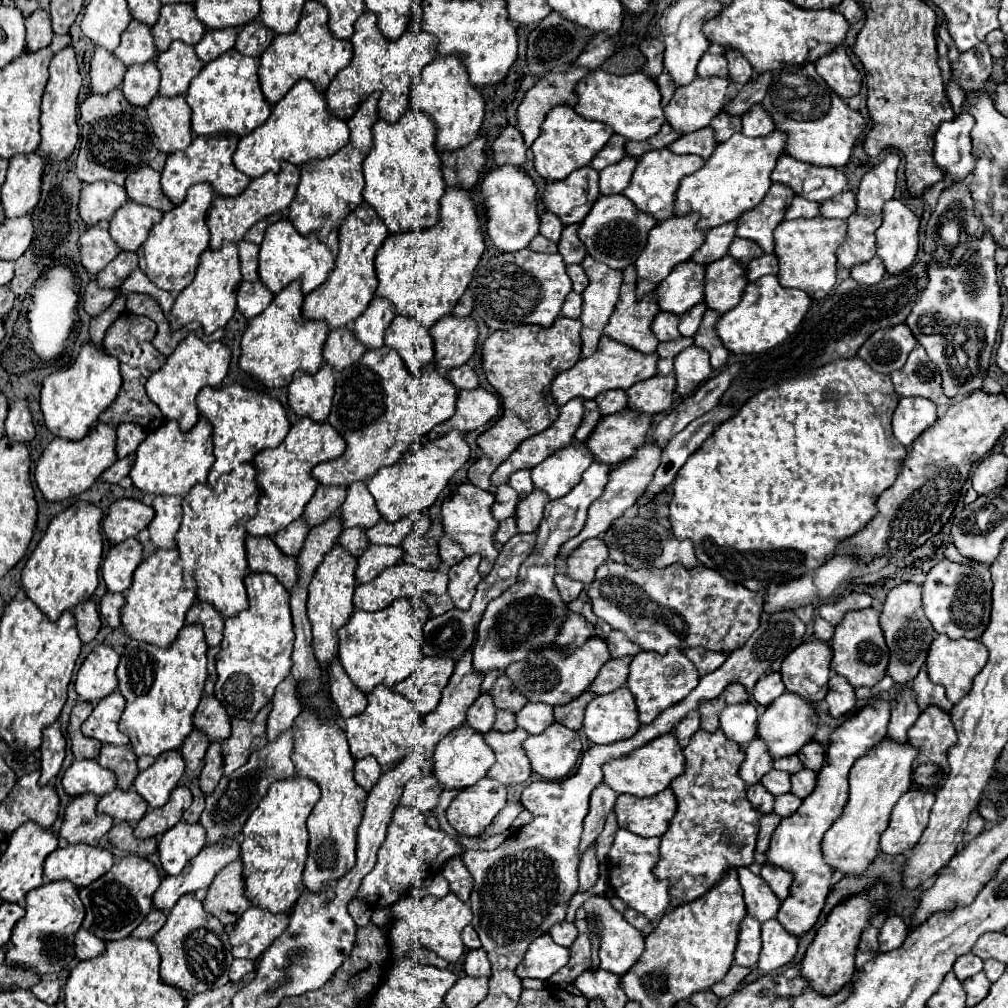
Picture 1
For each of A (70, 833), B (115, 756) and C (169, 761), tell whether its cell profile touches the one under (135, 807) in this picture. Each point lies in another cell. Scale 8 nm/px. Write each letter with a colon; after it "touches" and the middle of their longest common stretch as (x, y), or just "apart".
A: touches (103, 813)
B: touches (123, 789)
C: touches (141, 797)

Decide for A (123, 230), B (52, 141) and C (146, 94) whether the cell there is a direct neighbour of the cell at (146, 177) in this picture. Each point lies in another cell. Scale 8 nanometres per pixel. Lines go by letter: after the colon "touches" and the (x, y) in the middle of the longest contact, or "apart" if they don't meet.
A: touches (146, 205)
B: apart
C: apart

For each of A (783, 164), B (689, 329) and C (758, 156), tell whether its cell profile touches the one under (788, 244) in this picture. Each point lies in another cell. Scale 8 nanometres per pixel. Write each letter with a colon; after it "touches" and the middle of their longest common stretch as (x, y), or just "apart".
A: touches (833, 196)
B: apart
C: apart

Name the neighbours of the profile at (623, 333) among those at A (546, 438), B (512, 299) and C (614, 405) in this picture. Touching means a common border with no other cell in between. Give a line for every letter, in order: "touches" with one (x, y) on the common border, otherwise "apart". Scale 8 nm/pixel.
A: apart
B: apart
C: apart

